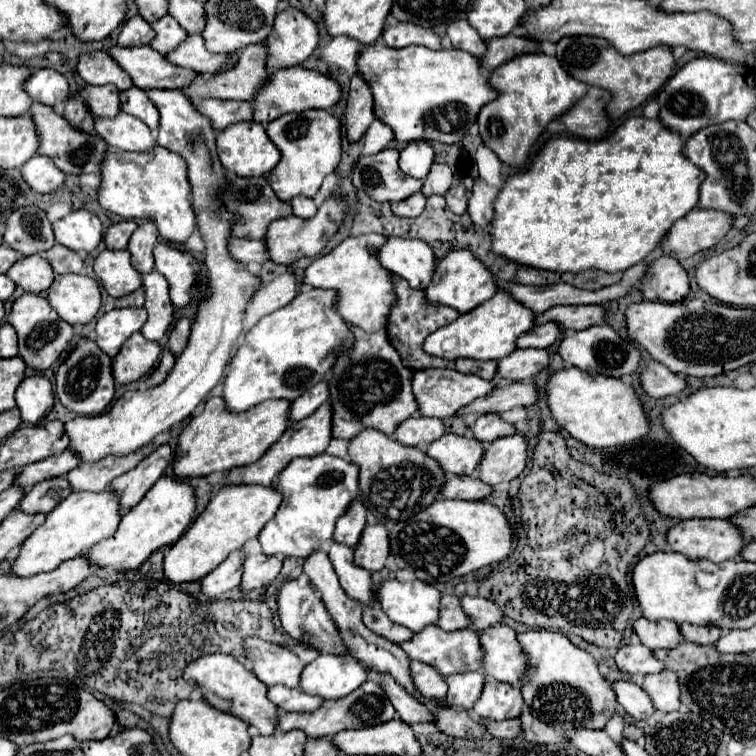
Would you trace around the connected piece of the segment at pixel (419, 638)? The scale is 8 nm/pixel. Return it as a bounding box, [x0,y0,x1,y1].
[401,626,485,676]

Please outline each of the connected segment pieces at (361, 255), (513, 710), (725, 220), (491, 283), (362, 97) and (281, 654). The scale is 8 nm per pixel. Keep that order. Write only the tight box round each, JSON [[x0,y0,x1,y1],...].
[[303,234,395,332],[471,680,525,722],[661,208,735,260],[427,248,499,312],[345,74,375,140],[245,638,305,686]]

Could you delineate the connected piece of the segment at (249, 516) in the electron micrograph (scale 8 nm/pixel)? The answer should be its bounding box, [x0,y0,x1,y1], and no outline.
[165,484,283,582]

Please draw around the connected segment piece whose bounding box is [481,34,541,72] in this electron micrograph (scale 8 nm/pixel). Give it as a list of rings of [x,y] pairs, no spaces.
[[[503,36],[499,40],[487,40],[487,56],[481,58],[483,70],[491,72],[501,64],[507,64],[509,60],[521,56],[521,54],[531,54],[531,52],[541,52],[539,42],[531,40],[527,36]]]

